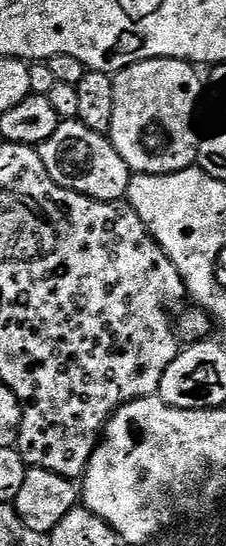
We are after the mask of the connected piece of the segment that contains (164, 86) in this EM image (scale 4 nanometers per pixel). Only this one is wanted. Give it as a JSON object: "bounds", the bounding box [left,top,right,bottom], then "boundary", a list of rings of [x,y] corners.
{"bounds":[107,58,202,176],"boundary":[[[155,58],[112,73],[115,110],[107,133],[130,173],[167,176],[197,162],[202,133],[197,132],[197,107],[201,104],[201,76],[186,60]]]}

